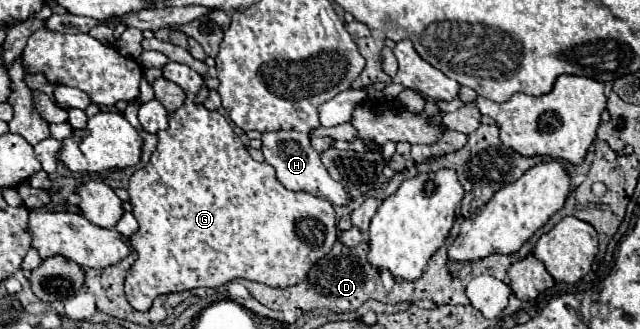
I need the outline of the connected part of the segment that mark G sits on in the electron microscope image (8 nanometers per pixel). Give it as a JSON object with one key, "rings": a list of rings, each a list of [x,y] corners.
{"rings":[[[170,61],[162,67],[162,75],[184,89],[186,101],[170,115],[170,127],[158,131],[158,147],[150,163],[130,177],[128,193],[132,215],[140,225],[130,237],[138,253],[138,259],[126,275],[126,297],[130,305],[136,311],[148,311],[158,295],[198,287],[220,287],[238,277],[282,289],[302,283],[312,265],[326,257],[338,239],[332,203],[308,191],[288,191],[276,179],[274,167],[254,161],[224,115],[196,103],[204,87],[204,79],[196,71]]]}

